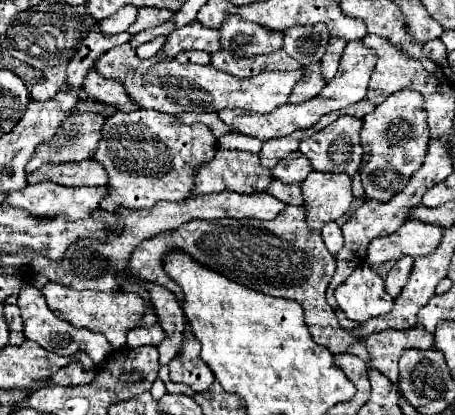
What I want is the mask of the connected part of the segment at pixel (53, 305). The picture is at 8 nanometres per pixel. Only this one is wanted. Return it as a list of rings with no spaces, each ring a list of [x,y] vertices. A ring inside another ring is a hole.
[[[46,283],[40,293],[46,297],[48,309],[58,317],[66,319],[74,327],[86,327],[90,331],[102,333],[114,349],[126,345],[126,333],[134,327],[146,327],[158,323],[158,317],[148,309],[146,301],[136,293],[98,293],[98,291],[74,291],[60,283]]]

